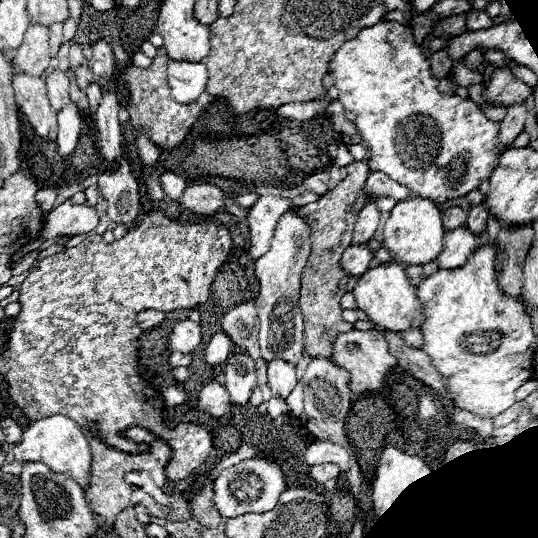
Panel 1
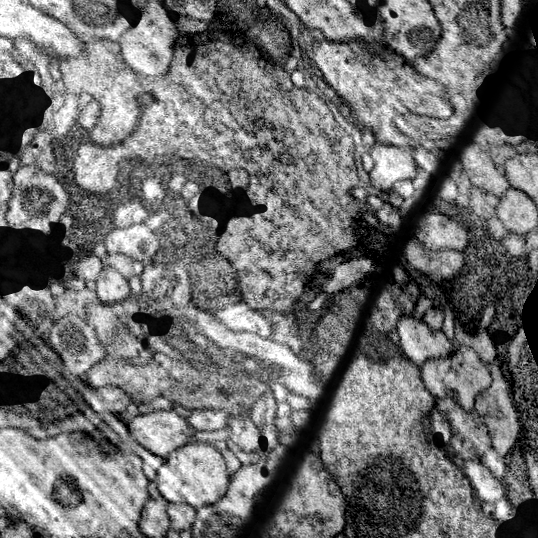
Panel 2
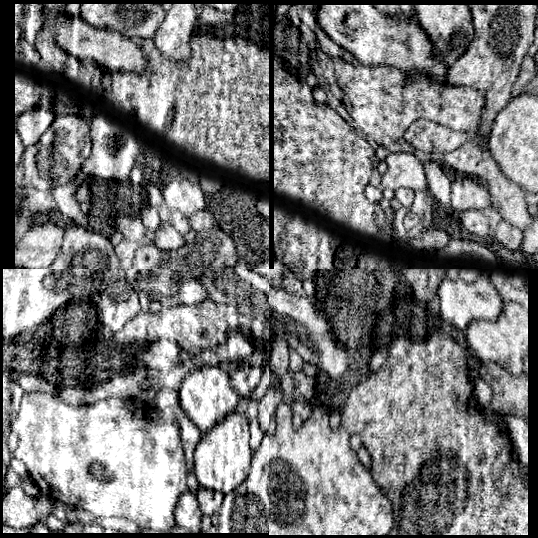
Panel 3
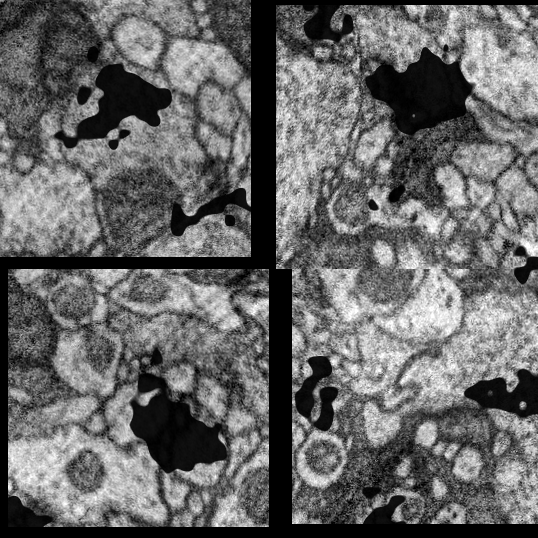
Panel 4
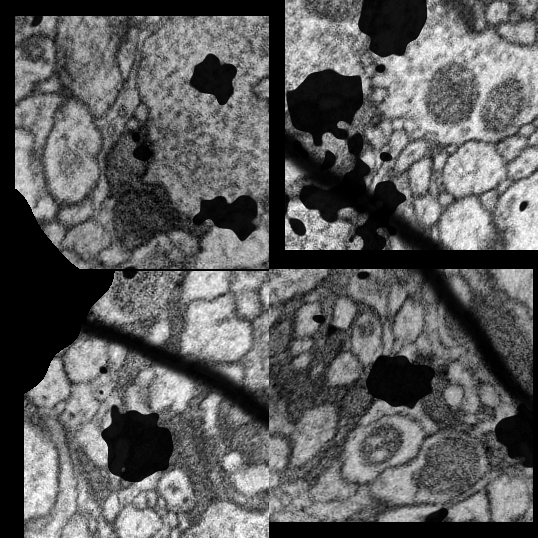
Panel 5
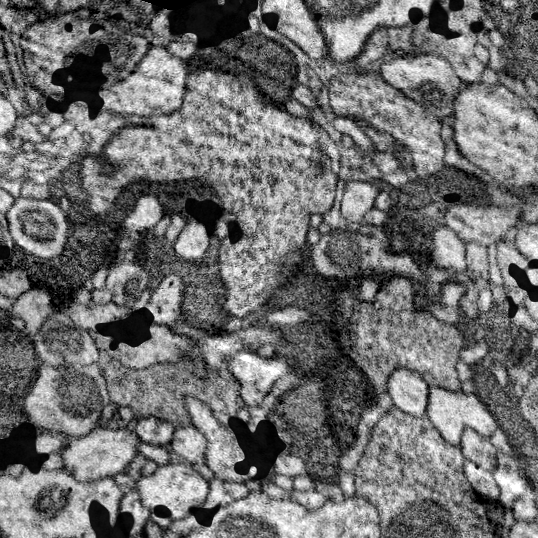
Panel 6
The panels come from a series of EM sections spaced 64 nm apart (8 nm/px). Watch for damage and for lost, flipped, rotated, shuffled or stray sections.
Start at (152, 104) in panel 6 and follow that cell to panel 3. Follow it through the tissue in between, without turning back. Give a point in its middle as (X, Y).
(174, 38)

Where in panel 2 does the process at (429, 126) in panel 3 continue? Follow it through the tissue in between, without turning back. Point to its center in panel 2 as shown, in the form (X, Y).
(471, 18)

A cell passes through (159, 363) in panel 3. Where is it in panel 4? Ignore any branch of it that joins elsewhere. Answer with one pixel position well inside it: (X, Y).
(87, 359)

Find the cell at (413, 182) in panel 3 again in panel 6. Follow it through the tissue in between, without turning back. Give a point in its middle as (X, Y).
(359, 197)

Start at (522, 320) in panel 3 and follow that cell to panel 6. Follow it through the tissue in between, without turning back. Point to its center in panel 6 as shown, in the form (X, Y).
(448, 412)

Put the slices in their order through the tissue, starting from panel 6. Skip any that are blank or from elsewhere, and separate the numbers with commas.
6, 4, 1, 5, 2, 3

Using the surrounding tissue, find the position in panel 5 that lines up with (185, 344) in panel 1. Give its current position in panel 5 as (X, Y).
(308, 329)

